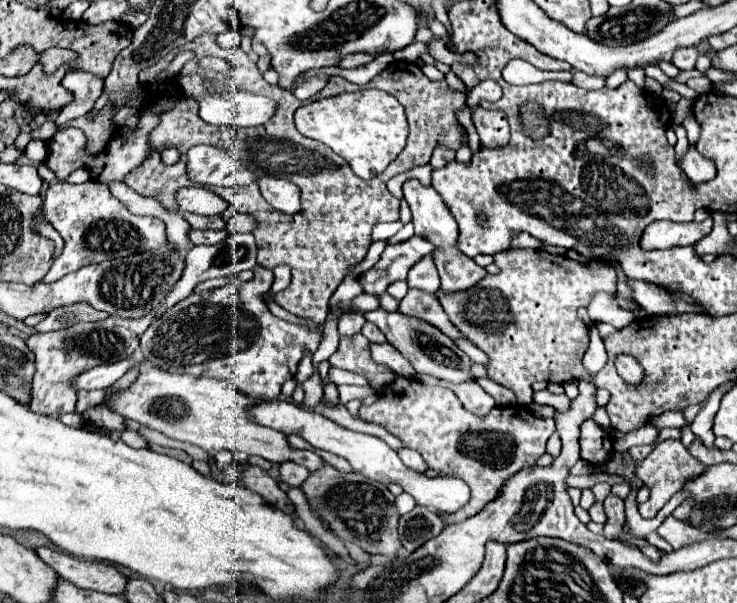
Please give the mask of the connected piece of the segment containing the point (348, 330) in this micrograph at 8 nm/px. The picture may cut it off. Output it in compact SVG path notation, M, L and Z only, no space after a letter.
M343 314L339 318L339 334L341 336L353 336L353 334L359 334L361 332L361 326L365 324L365 318L359 316L359 314Z

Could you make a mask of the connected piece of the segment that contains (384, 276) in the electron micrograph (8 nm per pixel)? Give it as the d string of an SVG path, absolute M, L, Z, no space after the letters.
M413 234L409 240L399 244L389 244L379 262L361 274L361 286L367 294L383 294L395 280L407 280L409 268L423 256L433 252L433 244L423 240L423 236Z

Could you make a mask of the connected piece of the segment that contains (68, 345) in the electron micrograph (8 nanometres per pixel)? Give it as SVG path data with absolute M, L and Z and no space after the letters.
M152 310L143 318L119 318L109 316L101 322L79 322L71 328L47 332L47 334L31 334L27 338L27 348L35 354L35 376L33 376L33 398L29 408L37 414L59 416L65 412L75 412L77 392L73 388L75 376L87 372L87 368L103 366L117 362L119 358L129 358L139 348L139 336L149 328L155 319L156 310Z

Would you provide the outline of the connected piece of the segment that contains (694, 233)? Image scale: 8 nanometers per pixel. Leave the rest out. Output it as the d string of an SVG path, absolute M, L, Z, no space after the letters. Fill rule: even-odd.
M707 218L703 222L675 224L675 222L658 220L643 232L640 246L644 250L673 248L673 246L693 246L701 238L705 238L713 228L713 220ZM653 240L653 245L652 245Z

